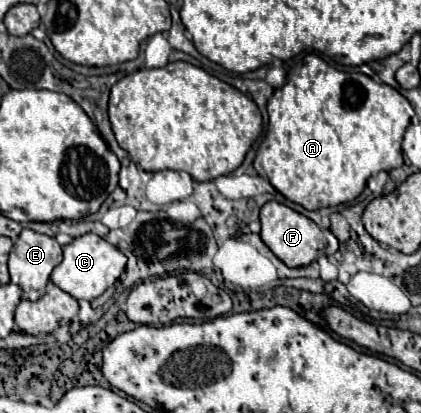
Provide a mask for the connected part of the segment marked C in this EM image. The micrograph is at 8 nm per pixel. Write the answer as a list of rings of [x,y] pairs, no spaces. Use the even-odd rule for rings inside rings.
[[[86,233],[82,237],[76,237],[70,245],[64,247],[64,259],[52,271],[50,281],[78,301],[80,299],[92,301],[118,281],[124,267],[126,267],[126,255],[120,249],[116,249],[96,233]]]

